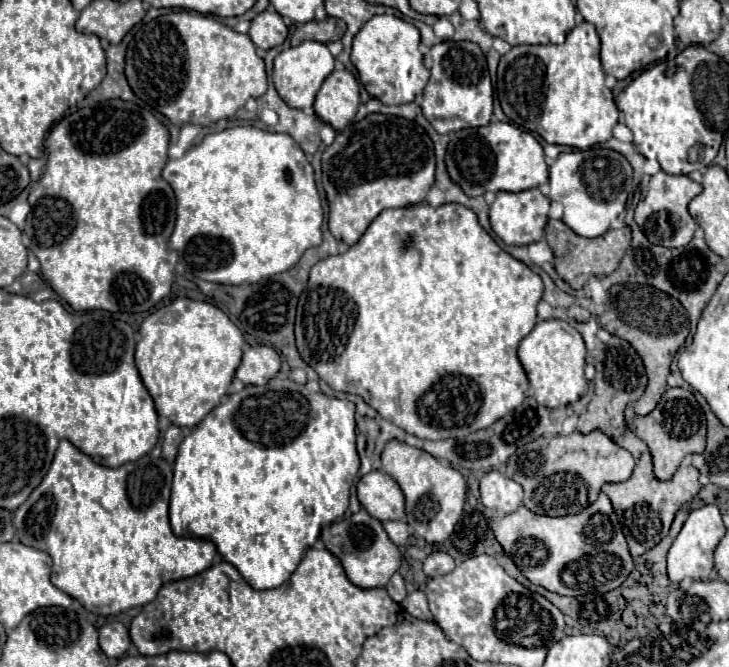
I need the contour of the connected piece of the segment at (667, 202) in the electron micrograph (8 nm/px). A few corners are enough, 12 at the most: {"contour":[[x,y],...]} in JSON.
{"contour":[[651,176],[635,222],[653,244],[685,248],[697,224],[687,204],[703,186]]}

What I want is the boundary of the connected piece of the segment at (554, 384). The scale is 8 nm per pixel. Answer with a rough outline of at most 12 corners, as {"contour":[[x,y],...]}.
{"contour":[[539,320],[519,344],[531,396],[567,406],[587,394],[585,342]]}

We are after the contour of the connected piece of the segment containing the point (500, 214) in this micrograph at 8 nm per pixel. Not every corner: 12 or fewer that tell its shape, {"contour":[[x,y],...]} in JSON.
{"contour":[[539,188],[499,192],[493,232],[505,244],[543,238],[549,198]]}

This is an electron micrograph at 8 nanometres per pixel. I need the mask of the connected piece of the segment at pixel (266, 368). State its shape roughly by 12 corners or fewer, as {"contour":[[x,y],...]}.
{"contour":[[265,344],[249,346],[237,368],[243,384],[267,384],[281,368]]}

